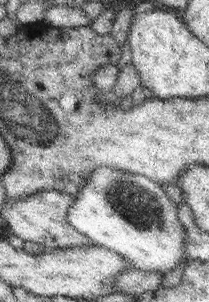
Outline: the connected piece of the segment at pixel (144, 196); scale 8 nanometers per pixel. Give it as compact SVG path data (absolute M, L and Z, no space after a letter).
M106 166L97 167L87 175L87 182L75 194L74 201L68 208L67 220L75 230L88 237L95 245L103 246L117 256L125 257L125 262L129 262L129 269L165 276L183 260L189 262L183 251L187 239L184 226L179 222L176 204L169 199L161 184L143 175Z

